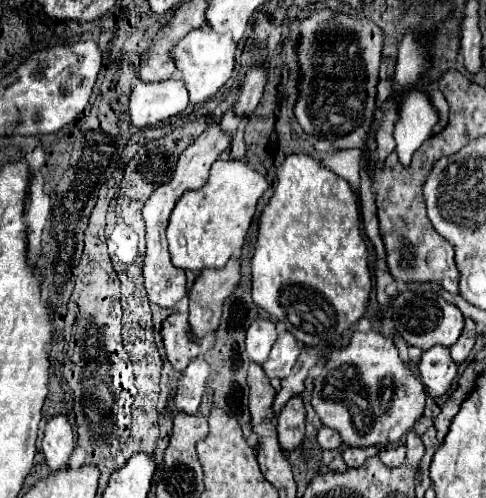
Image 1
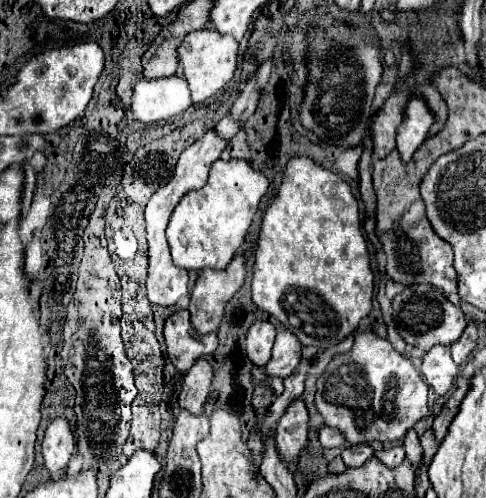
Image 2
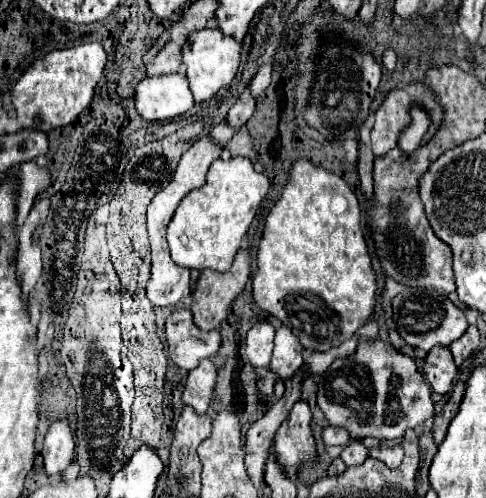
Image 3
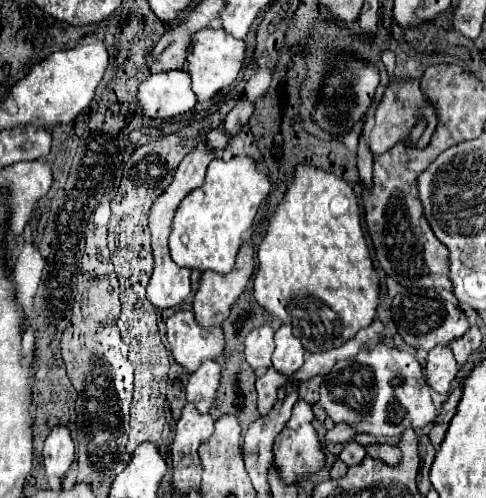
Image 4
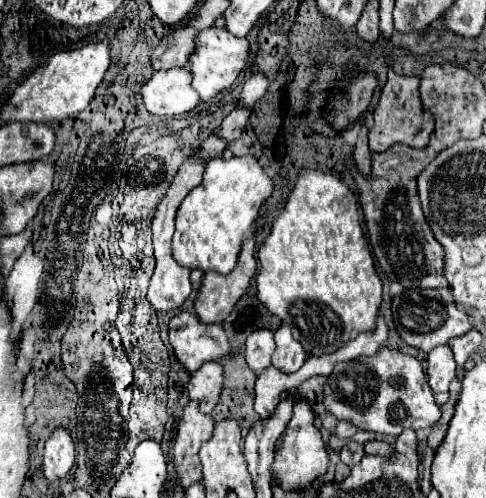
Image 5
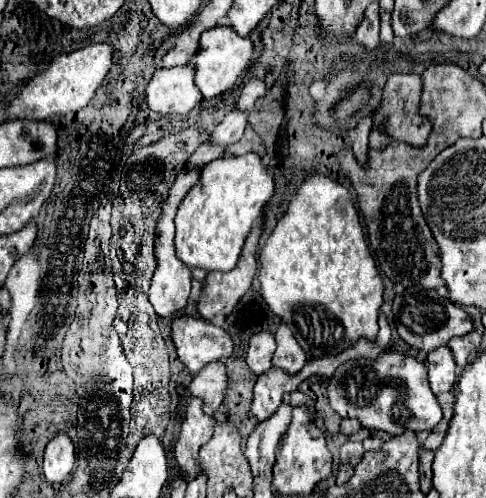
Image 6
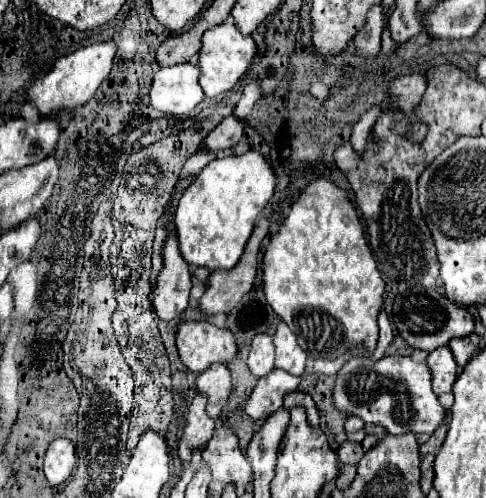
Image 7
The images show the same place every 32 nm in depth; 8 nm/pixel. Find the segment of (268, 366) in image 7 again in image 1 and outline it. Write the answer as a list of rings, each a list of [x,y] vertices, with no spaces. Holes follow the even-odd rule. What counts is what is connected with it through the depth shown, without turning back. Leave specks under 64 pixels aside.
[[[254,320],[246,332],[248,358],[256,364],[264,364],[264,360],[268,360],[270,356],[276,336],[276,326],[270,320]]]

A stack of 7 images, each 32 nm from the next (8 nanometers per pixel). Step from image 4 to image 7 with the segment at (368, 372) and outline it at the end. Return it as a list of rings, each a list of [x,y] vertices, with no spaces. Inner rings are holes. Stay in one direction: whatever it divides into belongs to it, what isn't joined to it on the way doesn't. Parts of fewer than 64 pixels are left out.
[[[366,356],[350,358],[338,372],[334,386],[334,406],[352,416],[362,418],[366,424],[378,424],[394,436],[412,432],[412,434],[434,434],[446,416],[446,408],[440,404],[438,396],[432,392],[432,372],[428,364],[414,362],[408,356],[388,356],[378,362]]]

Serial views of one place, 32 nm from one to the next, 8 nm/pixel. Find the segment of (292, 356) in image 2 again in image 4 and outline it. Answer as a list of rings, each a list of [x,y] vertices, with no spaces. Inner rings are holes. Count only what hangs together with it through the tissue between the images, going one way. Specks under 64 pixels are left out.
[[[284,324],[276,330],[276,350],[272,354],[272,366],[284,374],[294,374],[304,364],[304,348],[298,338],[292,336],[292,330]]]

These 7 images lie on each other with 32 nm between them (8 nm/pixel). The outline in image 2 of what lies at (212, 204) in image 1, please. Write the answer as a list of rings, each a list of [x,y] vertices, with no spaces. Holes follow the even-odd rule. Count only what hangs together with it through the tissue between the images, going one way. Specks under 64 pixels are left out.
[[[232,158],[228,162],[216,160],[210,168],[206,186],[188,192],[176,206],[166,236],[176,266],[186,270],[226,270],[234,254],[244,242],[248,226],[258,210],[262,196],[268,192],[268,180],[256,172],[248,160]]]

